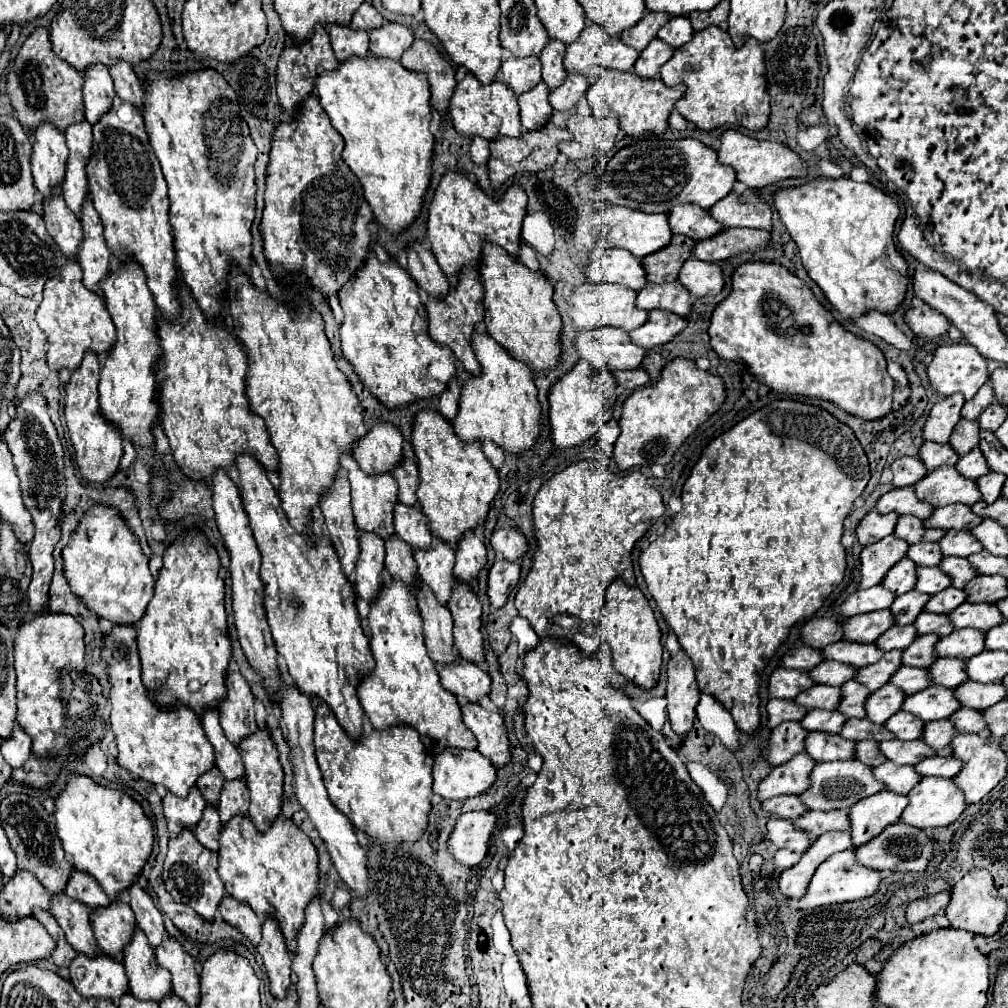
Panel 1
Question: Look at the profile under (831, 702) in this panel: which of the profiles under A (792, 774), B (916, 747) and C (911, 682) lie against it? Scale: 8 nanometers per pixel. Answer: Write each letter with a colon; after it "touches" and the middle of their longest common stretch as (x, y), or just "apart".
A: apart
B: apart
C: apart

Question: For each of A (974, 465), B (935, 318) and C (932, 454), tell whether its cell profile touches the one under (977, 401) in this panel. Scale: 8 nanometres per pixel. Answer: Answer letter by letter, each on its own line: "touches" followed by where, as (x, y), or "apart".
A: apart
B: apart
C: apart

